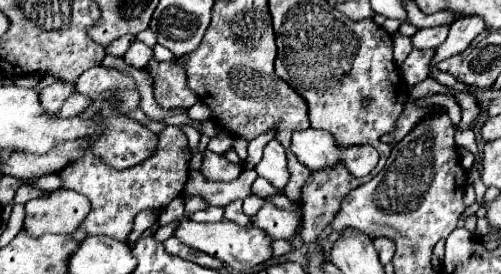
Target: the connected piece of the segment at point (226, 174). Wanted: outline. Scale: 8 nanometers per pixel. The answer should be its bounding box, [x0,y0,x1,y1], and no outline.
[200,150,242,182]

